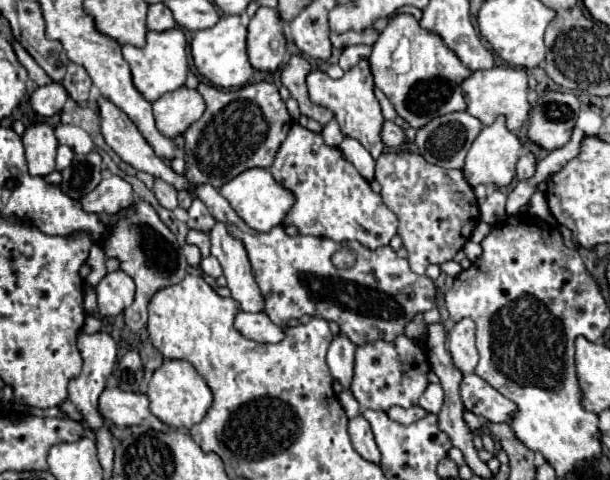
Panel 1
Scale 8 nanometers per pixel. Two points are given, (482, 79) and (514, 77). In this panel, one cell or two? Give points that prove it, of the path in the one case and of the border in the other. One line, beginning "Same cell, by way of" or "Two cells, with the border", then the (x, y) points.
Same cell, by way of (498, 78)

